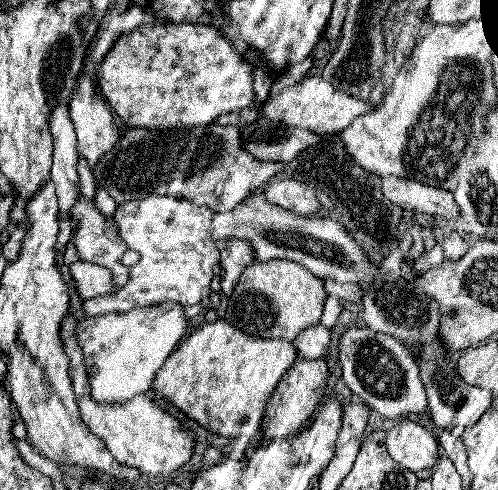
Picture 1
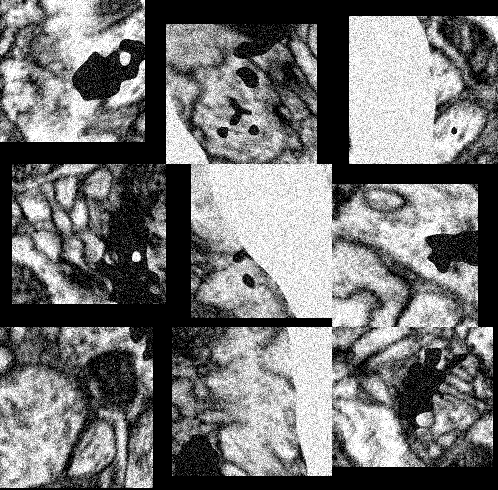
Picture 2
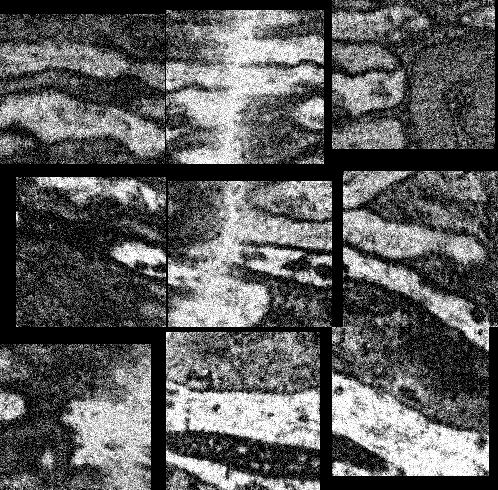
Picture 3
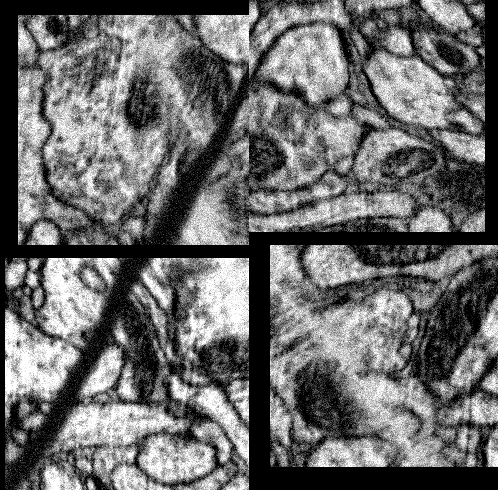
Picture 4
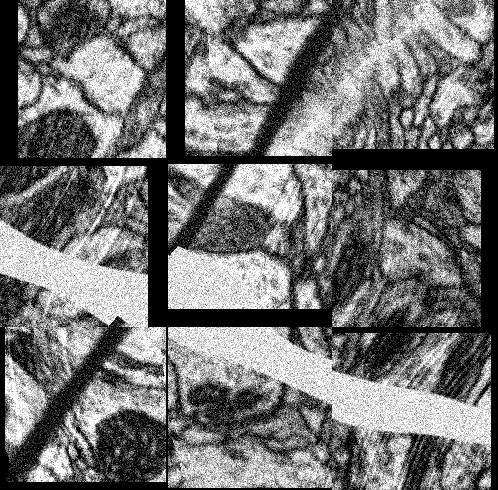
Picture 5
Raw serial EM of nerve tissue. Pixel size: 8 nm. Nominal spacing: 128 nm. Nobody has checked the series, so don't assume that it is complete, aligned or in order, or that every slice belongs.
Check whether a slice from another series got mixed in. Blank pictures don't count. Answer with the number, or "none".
3

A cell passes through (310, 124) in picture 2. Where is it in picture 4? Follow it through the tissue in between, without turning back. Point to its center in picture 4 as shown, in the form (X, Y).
(73, 305)

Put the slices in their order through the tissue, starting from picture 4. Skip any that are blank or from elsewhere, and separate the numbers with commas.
4, 5, 1, 2

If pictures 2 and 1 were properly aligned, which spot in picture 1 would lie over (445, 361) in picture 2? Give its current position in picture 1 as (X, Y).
(343, 26)

